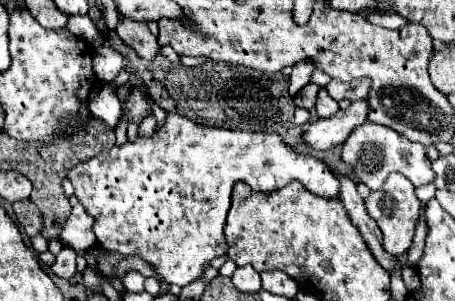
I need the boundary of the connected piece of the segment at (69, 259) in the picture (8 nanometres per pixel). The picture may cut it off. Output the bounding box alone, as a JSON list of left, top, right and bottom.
[50,248,76,280]

